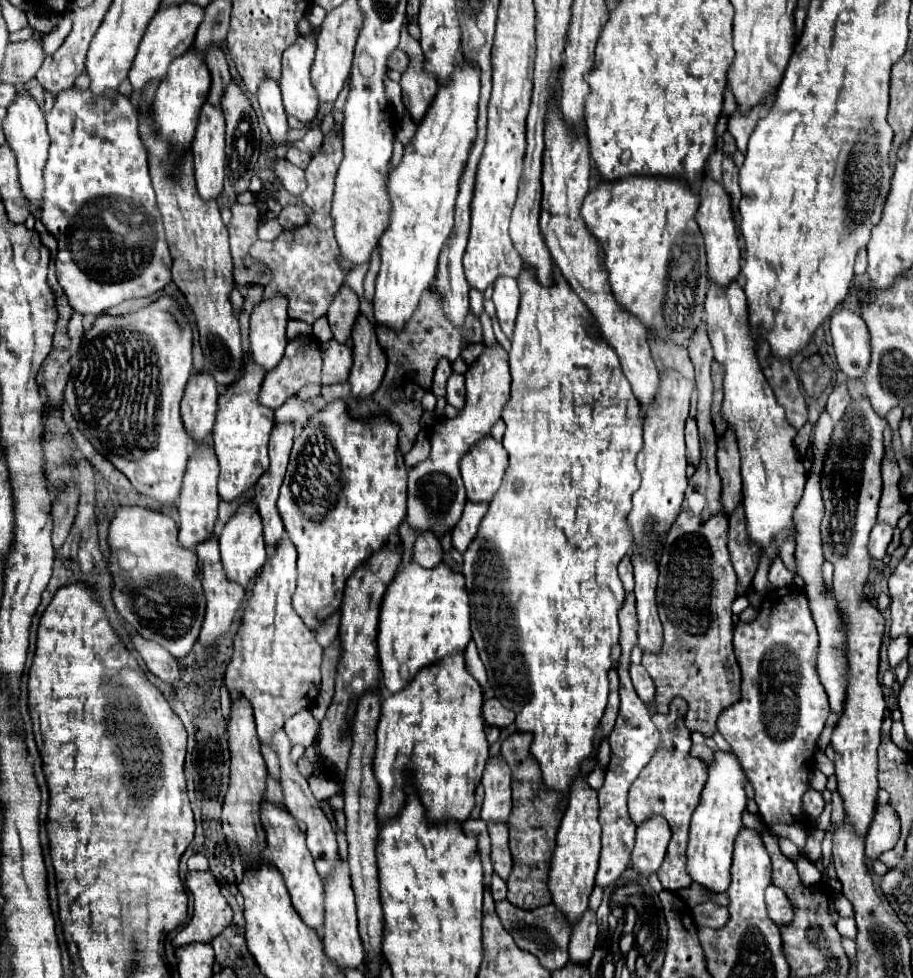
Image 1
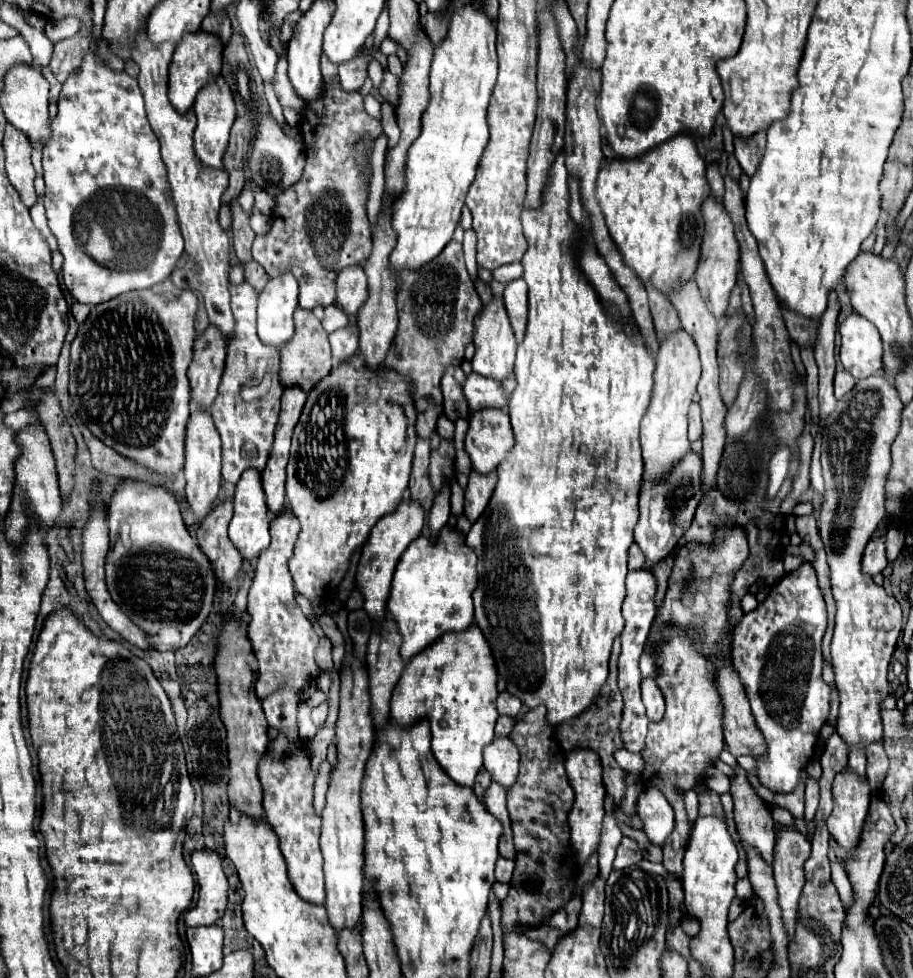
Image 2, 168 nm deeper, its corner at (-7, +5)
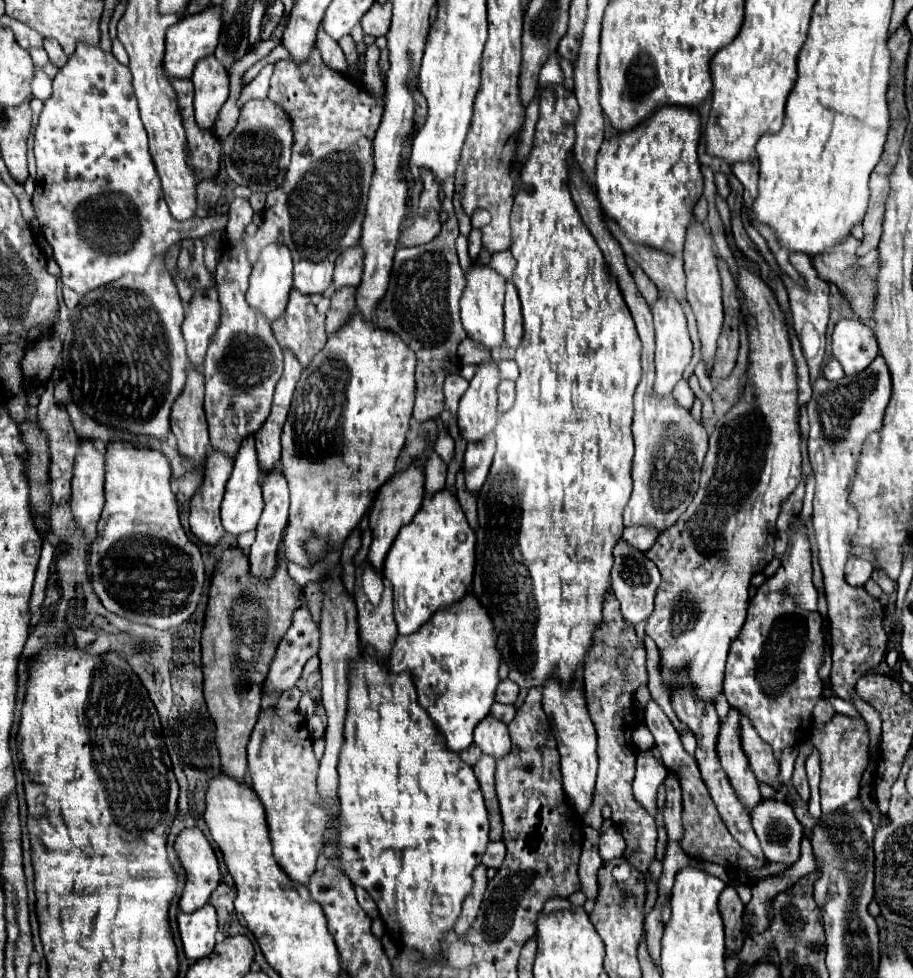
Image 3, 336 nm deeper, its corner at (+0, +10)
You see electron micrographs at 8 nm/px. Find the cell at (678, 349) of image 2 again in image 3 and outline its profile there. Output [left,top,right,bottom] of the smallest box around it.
[651,292,693,398]

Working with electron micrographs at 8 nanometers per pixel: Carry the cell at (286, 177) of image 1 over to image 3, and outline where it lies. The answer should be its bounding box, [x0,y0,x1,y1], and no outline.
[223,100,293,192]

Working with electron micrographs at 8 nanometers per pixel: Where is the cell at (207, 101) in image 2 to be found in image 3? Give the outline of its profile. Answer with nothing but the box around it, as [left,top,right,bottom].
[191,56,229,132]

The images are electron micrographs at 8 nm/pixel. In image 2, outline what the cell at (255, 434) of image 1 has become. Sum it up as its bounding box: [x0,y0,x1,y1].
[210,281,280,483]

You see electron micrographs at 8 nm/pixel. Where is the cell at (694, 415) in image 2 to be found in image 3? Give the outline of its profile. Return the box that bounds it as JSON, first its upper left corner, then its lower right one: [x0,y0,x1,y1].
[673,380,695,410]

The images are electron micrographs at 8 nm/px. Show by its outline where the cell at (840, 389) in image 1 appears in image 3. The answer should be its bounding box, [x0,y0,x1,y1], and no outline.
[823,360,845,380]

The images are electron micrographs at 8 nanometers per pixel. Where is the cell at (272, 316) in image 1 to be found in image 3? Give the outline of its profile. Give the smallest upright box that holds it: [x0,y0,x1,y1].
[247,244,293,322]

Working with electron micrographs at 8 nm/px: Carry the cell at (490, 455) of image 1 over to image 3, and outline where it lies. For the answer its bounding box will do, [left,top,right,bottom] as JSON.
[459,362,499,442]

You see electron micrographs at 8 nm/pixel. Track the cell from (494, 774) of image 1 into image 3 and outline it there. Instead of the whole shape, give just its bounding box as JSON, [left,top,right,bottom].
[475,716,511,760]

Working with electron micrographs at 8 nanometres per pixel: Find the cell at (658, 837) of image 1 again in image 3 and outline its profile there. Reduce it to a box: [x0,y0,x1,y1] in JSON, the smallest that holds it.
[633,752,667,814]

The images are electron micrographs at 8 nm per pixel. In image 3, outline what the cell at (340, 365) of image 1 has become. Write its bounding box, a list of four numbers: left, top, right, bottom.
[325,288,355,334]

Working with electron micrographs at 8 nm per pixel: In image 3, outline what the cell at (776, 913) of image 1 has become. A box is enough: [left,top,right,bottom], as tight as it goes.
[751,800,803,866]

